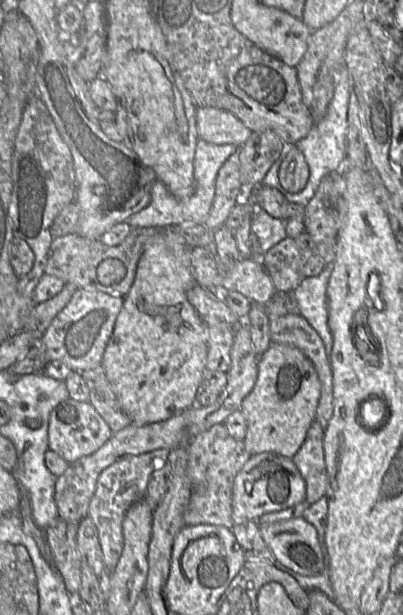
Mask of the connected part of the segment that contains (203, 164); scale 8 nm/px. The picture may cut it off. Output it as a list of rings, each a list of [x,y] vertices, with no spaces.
[[[199,138],[194,158],[195,187],[193,193],[185,199],[178,199],[169,192],[162,182],[156,180],[151,189],[151,200],[149,204],[141,211],[131,215],[126,222],[132,228],[165,228],[172,225],[182,225],[184,223],[204,224],[215,196],[218,171],[238,147],[240,146],[233,144],[217,145]]]

